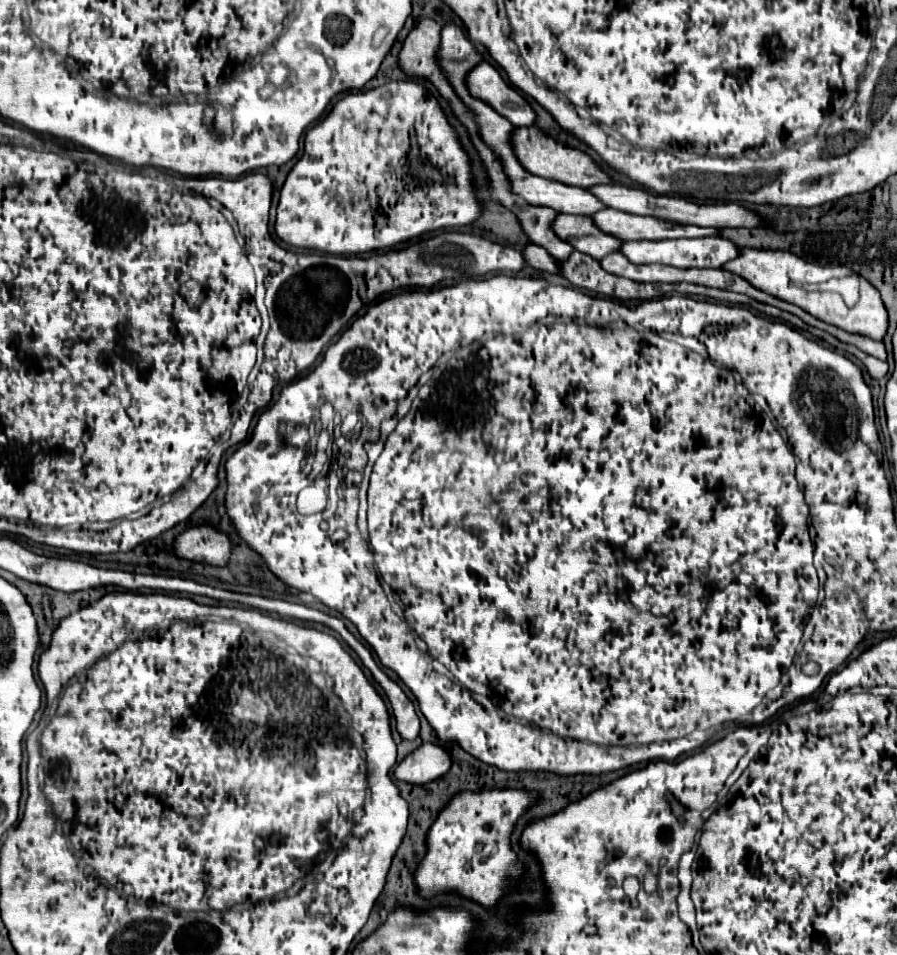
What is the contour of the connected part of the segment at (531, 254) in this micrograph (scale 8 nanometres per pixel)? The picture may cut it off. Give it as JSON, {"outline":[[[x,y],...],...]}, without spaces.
{"outline":[[[526,244],[522,248],[522,256],[526,258],[526,262],[536,268],[536,270],[542,270],[542,272],[552,272],[552,274],[558,274],[560,268],[558,268],[558,262],[540,246],[536,244]]]}

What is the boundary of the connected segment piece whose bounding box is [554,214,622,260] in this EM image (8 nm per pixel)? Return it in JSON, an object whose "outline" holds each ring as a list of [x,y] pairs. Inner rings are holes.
{"outline":[[[558,214],[558,218],[554,218],[554,234],[558,234],[558,238],[562,238],[564,242],[570,242],[574,250],[590,254],[596,260],[604,258],[610,252],[616,252],[622,244],[614,236],[598,230],[588,216]]]}

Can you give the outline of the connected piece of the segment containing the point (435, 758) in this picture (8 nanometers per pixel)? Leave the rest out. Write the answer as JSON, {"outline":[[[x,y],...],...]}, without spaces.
{"outline":[[[426,742],[396,766],[394,776],[408,784],[426,784],[440,778],[448,770],[450,754],[442,746]]]}

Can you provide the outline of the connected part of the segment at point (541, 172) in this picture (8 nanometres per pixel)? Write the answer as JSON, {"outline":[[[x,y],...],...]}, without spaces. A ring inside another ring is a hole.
{"outline":[[[536,126],[514,128],[512,134],[510,134],[510,144],[512,144],[512,150],[514,150],[518,162],[522,164],[522,168],[528,170],[534,176],[540,176],[540,178],[546,178],[546,180],[556,180],[556,182],[562,182],[562,184],[568,184],[568,186],[580,186],[580,188],[612,182],[586,152],[572,150],[568,146],[562,146],[562,144],[554,142],[550,136],[542,134]]]}

